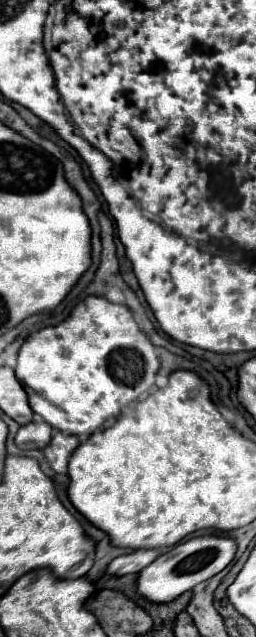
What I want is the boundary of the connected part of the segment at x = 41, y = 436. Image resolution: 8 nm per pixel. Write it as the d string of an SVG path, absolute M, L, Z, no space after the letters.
M28 423L16 433L16 445L20 449L44 449L50 441L52 427L48 423Z

